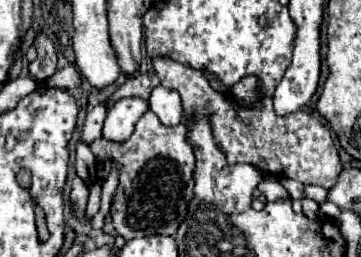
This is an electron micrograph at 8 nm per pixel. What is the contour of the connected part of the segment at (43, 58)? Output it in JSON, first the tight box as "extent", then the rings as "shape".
{"extent":[29,34,57,82],"shape":[[[39,34],[35,38],[35,48],[37,48],[37,58],[29,64],[29,72],[35,80],[45,82],[57,72],[57,68],[55,68],[57,66],[55,48],[53,48],[53,42],[45,34]]]}

